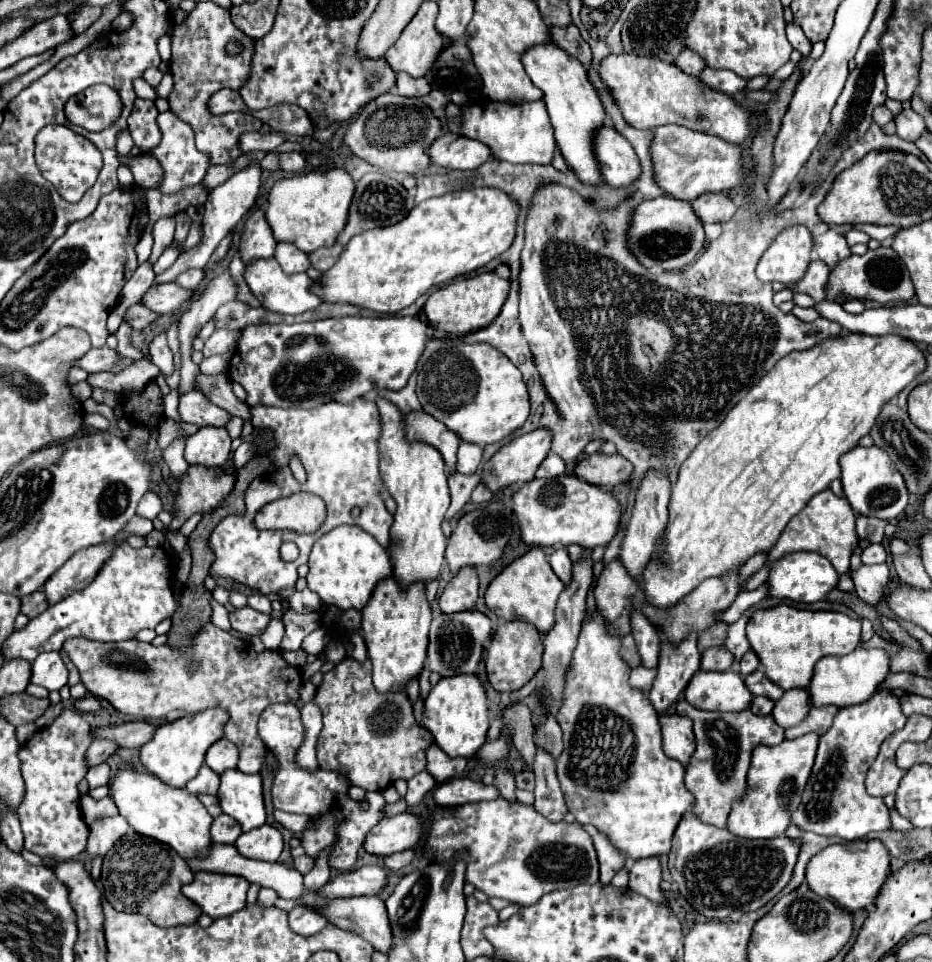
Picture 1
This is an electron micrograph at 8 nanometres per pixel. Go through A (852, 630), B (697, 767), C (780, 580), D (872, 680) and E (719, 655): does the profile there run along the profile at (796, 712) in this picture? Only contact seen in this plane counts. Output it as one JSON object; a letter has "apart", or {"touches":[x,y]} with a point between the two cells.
{"A":{"touches":[795,687]},"B":{"touches":[777,722]},"C":"apart","D":{"touches":[809,696]},"E":"apart"}

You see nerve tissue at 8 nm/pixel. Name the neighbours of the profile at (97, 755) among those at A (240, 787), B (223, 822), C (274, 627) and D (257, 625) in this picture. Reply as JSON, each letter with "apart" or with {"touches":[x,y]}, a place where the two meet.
{"A":"apart","B":"apart","C":"apart","D":"apart"}

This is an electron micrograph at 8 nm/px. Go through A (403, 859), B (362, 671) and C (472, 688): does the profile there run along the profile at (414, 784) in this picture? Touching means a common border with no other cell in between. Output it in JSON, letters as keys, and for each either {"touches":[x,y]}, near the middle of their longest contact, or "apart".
{"A":"apart","B":{"touches":[416,774]},"C":"apart"}

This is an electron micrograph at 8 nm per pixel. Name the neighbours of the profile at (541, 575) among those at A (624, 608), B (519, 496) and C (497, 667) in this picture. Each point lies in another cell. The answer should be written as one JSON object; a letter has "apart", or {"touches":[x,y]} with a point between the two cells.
{"A":"apart","B":{"touches":[540,546]},"C":{"touches":[525,621]}}

